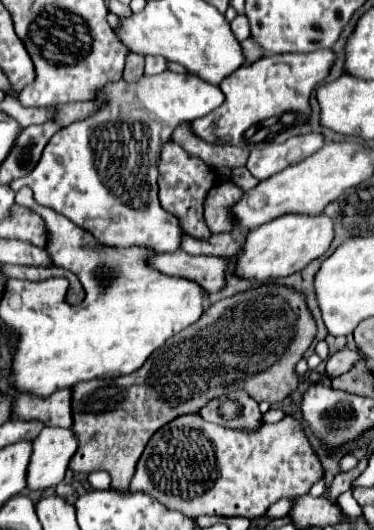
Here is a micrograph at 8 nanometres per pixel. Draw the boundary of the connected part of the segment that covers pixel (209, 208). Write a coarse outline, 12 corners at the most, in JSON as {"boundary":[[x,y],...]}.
{"boundary":[[231,181],[217,183],[205,201],[211,233],[231,233],[235,221],[229,205],[243,197]]}

